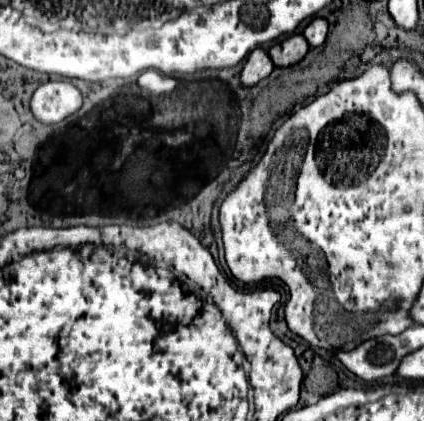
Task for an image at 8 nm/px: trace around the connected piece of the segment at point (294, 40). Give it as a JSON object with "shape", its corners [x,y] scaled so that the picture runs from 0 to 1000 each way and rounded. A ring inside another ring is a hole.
{"shape":[[[691,81],[634,114],[634,133],[649,157],[691,157],[729,124],[729,105],[715,81]]]}

